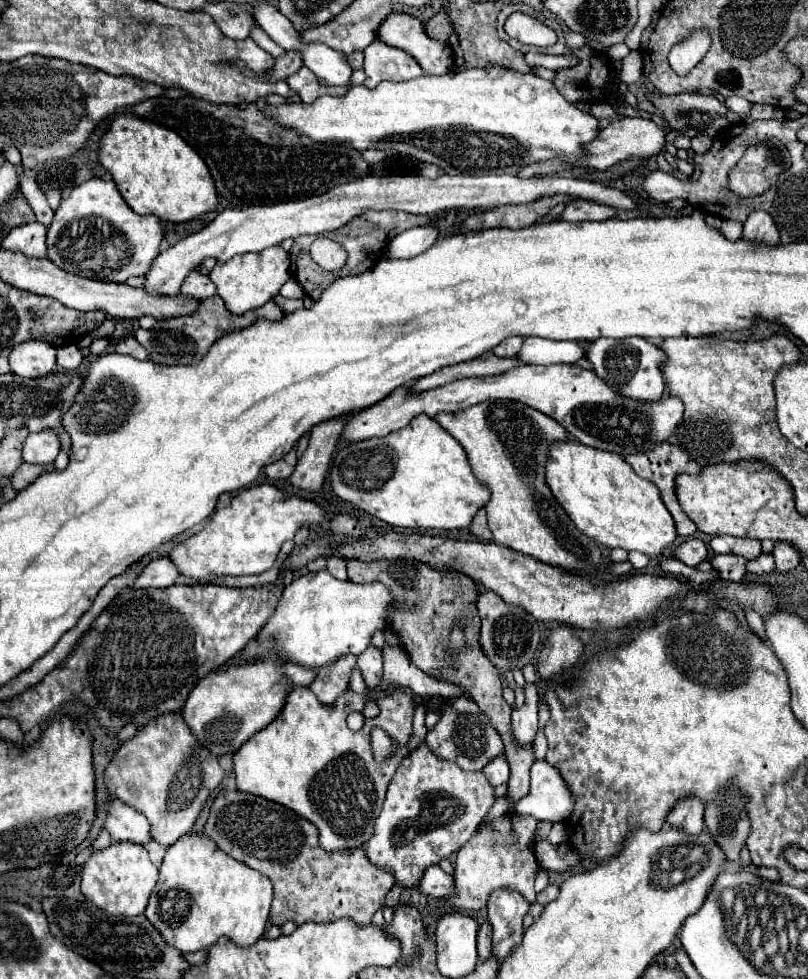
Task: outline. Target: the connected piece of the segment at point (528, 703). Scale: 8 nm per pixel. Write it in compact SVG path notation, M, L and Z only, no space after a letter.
M525 684L525 706L513 710L513 736L519 744L531 744L537 732L539 694L535 684Z

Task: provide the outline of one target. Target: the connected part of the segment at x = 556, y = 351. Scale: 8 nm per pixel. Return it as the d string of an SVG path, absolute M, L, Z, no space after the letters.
M527 338L519 360L521 364L575 364L585 356L585 350L577 342L557 342Z

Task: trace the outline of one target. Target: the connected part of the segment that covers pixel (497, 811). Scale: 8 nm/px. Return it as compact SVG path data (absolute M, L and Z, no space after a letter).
M503 796L501 800L497 800L493 806L491 806L491 810L487 812L487 816L483 818L483 822L481 822L481 826L487 822L491 822L491 820L495 820L495 818L499 818L499 816L503 816L505 814L505 810L509 810L509 800L507 800L507 796Z

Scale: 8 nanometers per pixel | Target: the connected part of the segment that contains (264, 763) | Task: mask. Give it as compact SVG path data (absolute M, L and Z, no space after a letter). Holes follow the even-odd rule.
M293 688L287 704L267 728L259 730L233 756L237 790L277 802L319 830L319 846L325 852L341 852L361 848L375 832L375 820L381 812L387 784L397 766L409 756L409 738L413 734L411 696L403 690L377 694L381 712L373 720L365 720L361 730L349 730L347 716L361 712L365 698L347 690L331 708L323 708L309 688ZM371 728L383 728L397 744L391 760L375 760L371 750Z

